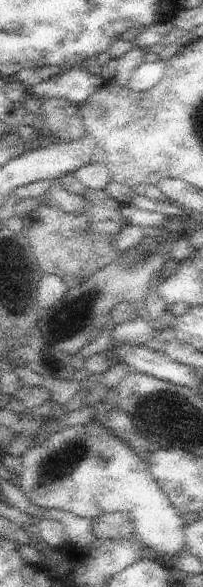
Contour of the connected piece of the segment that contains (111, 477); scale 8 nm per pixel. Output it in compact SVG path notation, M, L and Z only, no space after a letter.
M99 418L96 421L90 421L89 426L88 424L65 426L64 428L61 428L60 431L51 434L51 437L42 444L28 449L28 452L24 455L21 482L18 488L22 490L30 502L32 504L36 504L36 506L72 512L82 518L92 518L94 521L98 518L98 516L100 516L100 514L104 514L104 512L108 512L108 514L110 514L111 511L128 512L128 514L132 514L132 518L134 518L135 531L133 534L136 534L136 536L138 536L144 544L148 544L152 550L160 552L160 554L164 554L163 556L165 557L172 556L172 558L176 558L176 556L182 552L182 548L186 548L186 535L184 532L186 532L187 524L184 524L182 514L179 513L178 510L172 506L172 504L170 504L168 496L164 494L164 491L160 488L160 485L156 482L156 480L154 480L154 476L152 476L147 462L144 462L140 456L138 456L138 454L130 448L130 446L126 446L126 442L122 442L120 438L116 438L116 436L114 436L114 434L112 434L108 429L103 418Z

